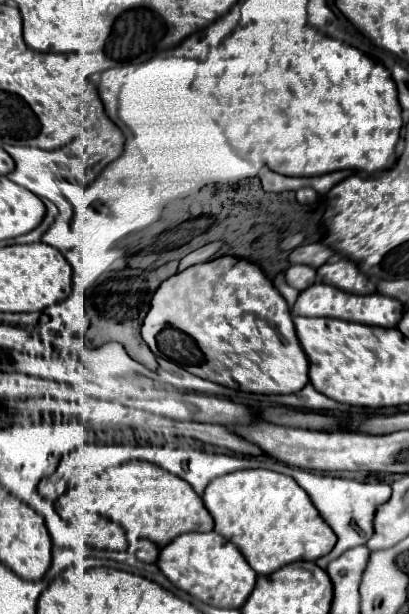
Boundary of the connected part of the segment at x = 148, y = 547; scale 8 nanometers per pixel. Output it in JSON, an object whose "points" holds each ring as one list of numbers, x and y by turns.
{"points":[[141,540,139,542,137,558,141,562,157,562,157,556,159,556,159,548,153,542,149,542,149,540]]}

